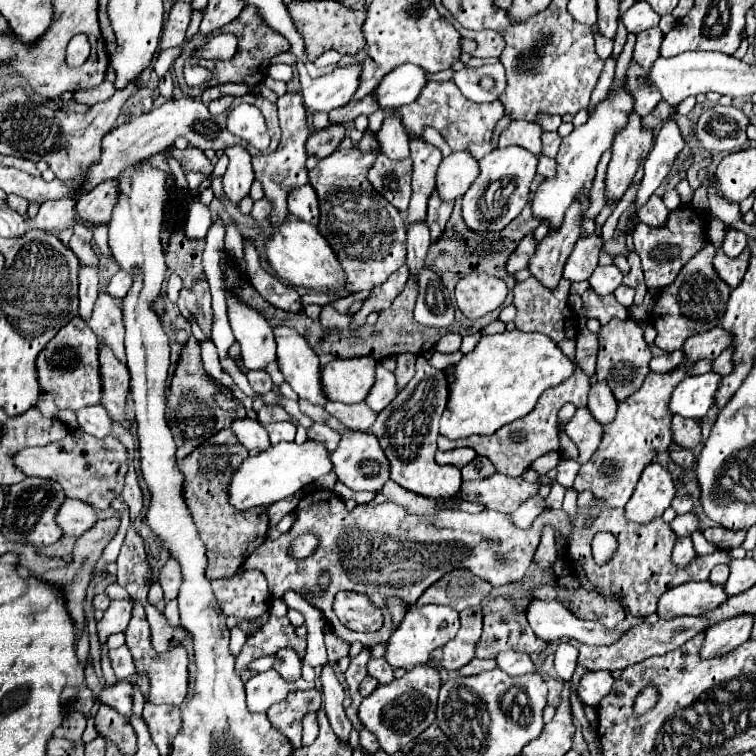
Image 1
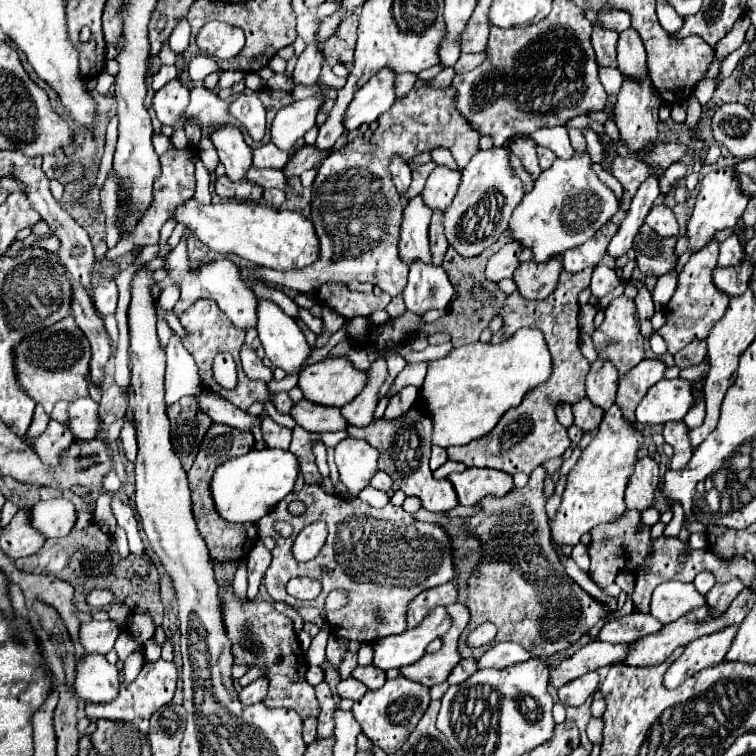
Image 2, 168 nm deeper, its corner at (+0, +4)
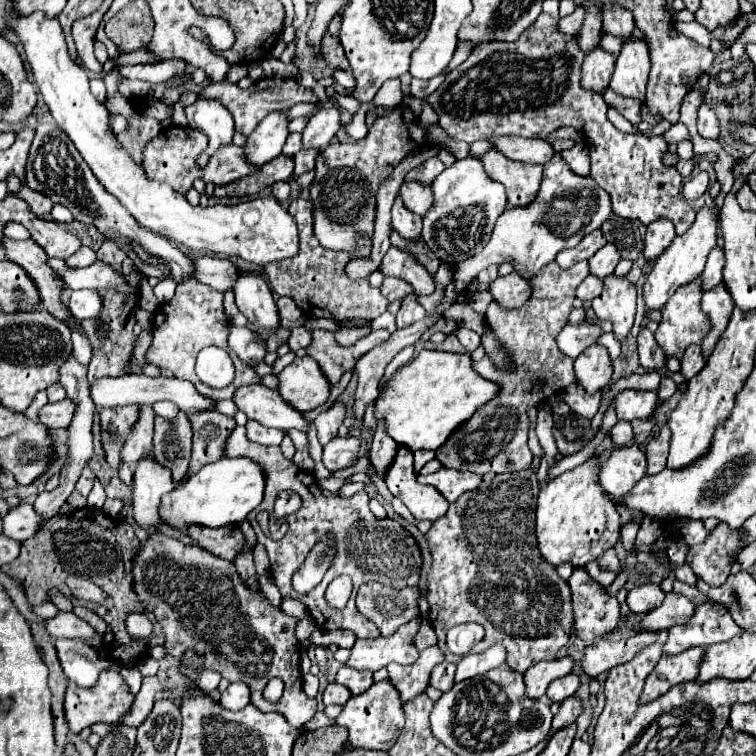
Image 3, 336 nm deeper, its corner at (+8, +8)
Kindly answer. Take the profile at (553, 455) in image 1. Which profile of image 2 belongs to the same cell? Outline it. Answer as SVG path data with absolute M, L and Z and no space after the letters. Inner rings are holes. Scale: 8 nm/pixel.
M539 465L531 475L529 483L523 489L511 491L511 495L505 495L503 499L495 499L495 495L487 495L483 503L479 505L479 511L465 521L467 533L475 535L481 543L481 557L477 563L477 573L467 579L467 609L469 609L469 625L463 629L459 637L459 655L471 657L471 649L465 645L467 635L479 627L485 621L491 621L497 625L497 637L499 641L515 641L523 649L531 653L531 657L549 657L553 653L559 653L567 649L567 645L573 645L581 639L597 621L607 619L609 611L591 599L573 579L567 577L565 567L553 549L551 543L551 531L549 531L549 519L545 513L545 493L543 493L543 477L545 469Z

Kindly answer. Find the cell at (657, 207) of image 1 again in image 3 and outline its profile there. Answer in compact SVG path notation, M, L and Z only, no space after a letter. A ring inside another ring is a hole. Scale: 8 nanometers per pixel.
M657 219L647 225L645 233L645 259L657 259L657 255L663 253L663 249L671 243L675 237L675 227L667 219Z

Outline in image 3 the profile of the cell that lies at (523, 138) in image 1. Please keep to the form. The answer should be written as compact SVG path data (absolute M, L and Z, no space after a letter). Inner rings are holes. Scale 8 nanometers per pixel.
M495 149L481 156L481 161L487 175L505 185L511 205L527 205L537 195L543 171L541 165L511 161Z

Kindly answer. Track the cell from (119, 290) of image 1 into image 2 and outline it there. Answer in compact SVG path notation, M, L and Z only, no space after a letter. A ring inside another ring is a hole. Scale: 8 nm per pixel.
M103 281L97 287L91 287L91 299L99 317L115 313L117 307L117 285L113 281Z

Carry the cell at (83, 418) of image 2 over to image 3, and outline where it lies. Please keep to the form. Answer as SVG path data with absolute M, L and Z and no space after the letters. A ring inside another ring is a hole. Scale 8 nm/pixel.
M65 397L59 403L47 403L39 411L39 419L49 429L67 429L73 419L73 409L75 409L73 401L69 397Z

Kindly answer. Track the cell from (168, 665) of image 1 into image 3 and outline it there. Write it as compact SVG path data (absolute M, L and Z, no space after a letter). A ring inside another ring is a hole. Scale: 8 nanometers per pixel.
M103 671L103 675L99 677L99 683L95 683L95 687L91 689L81 689L75 687L75 683L69 683L67 693L65 693L65 717L69 723L69 729L73 733L79 733L85 727L91 727L93 723L113 724L121 721L133 705L133 693L127 687L127 683L123 681L121 673L117 671Z

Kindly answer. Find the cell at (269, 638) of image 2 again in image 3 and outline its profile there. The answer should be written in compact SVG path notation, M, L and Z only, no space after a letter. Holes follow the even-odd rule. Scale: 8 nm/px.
M163 533L149 535L147 541L141 545L139 555L133 563L133 577L135 577L135 591L147 611L151 611L157 623L163 627L165 633L165 647L173 657L181 657L187 647L197 647L207 655L207 669L217 669L223 679L235 683L247 683L251 689L251 703L261 711L279 711L285 715L291 727L301 729L307 721L313 719L317 713L317 701L309 699L303 693L303 681L299 673L299 641L295 637L297 619L289 617L281 609L273 607L259 591L251 591L243 587L235 563L223 561L209 551L203 551L197 545L183 545L181 541L167 537ZM271 677L281 677L285 681L285 691L279 703L267 703L263 699L263 687Z

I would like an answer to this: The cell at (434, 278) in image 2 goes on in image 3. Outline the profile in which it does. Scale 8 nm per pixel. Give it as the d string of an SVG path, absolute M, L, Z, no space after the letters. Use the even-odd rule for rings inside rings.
M415 291L401 299L401 309L397 313L397 327L407 327L425 317L425 309L417 299L419 299L419 293Z

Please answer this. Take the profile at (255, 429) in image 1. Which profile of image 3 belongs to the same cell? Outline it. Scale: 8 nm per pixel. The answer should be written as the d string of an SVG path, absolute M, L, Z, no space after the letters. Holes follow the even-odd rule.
M143 373L135 375L121 375L121 377L103 377L91 385L91 397L99 407L117 407L117 405L153 405L157 401L171 401L185 413L201 413L201 411L215 411L217 401L201 395L191 381L181 379L161 379L161 377L147 377Z

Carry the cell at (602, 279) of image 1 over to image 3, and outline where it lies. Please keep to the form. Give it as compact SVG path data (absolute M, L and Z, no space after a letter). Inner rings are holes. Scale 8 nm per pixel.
M587 275L583 283L577 287L577 297L583 301L593 301L595 297L601 295L601 291L603 291L603 279L595 275Z

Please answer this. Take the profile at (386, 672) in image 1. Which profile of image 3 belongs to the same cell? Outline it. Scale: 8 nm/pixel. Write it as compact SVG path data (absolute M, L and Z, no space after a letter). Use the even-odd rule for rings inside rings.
M343 665L343 667L337 671L335 681L341 683L341 685L345 685L353 695L357 695L357 693L367 691L367 689L373 685L373 673L371 673L371 671L357 671L357 669L353 669L353 667Z

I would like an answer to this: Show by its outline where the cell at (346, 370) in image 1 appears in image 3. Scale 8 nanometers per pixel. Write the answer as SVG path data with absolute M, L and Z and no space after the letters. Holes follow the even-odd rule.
M297 357L277 375L277 379L283 399L301 413L325 405L331 395L331 383L313 357Z

